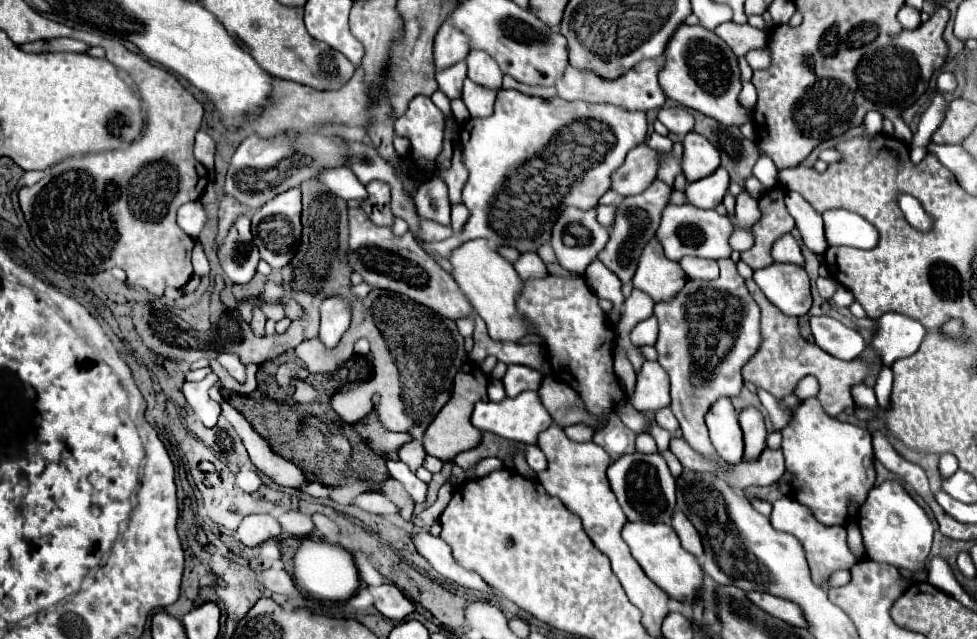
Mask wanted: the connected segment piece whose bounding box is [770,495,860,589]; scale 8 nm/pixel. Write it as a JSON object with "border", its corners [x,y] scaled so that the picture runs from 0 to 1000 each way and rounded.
{"border":[[[805,775],[796,784],[792,784],[792,800],[788,806],[788,818],[792,822],[792,828],[796,831],[805,831],[811,834],[823,856],[825,862],[825,875],[831,894],[831,909],[845,922],[847,906],[852,903],[854,894],[860,890],[872,890],[872,884],[876,884],[880,875],[870,862],[868,847],[866,847],[866,828],[864,825],[845,825],[839,815],[835,815],[829,803],[829,797],[825,797],[825,790],[821,790],[819,784],[813,784],[811,775]]]}

